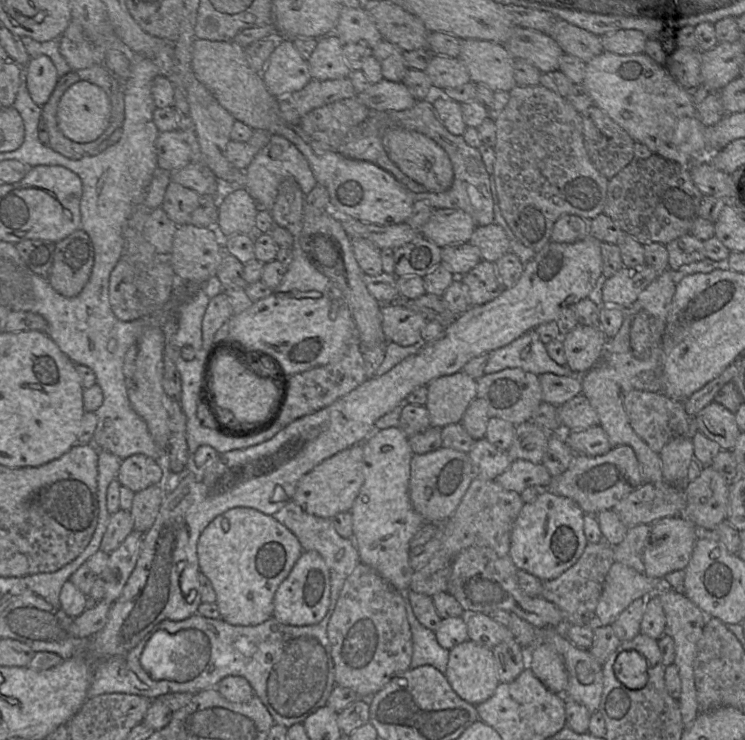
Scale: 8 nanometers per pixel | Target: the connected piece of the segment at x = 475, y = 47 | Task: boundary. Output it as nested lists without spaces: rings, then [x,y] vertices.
[[[466,39],[462,41],[458,59],[466,67],[475,85],[485,85],[494,93],[510,92],[517,86],[514,59],[504,45]]]

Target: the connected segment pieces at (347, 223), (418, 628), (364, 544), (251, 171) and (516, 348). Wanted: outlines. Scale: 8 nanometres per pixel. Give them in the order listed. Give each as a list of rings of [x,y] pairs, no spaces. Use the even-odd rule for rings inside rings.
[[[342,212],[333,215],[341,222],[349,237],[366,238],[380,249],[395,249],[422,236],[420,229],[414,229],[407,223],[380,226],[355,219]]]
[[[406,602],[406,615],[412,634],[413,654],[410,668],[430,665],[445,675],[449,650],[442,648],[434,632],[419,622],[408,602]]]
[[[399,427],[376,429],[363,444],[364,482],[353,502],[352,536],[360,563],[363,563],[401,593],[409,590],[414,573],[410,566],[410,541],[424,525],[409,496],[410,462],[413,452],[409,437]]]
[[[272,136],[269,143],[254,156],[252,162],[246,168],[245,172],[245,188],[258,204],[259,210],[272,210],[278,195],[278,187],[281,181],[288,176],[293,176],[296,179],[305,196],[317,184],[307,158],[298,150],[294,144],[281,136]],[[275,145],[282,147],[282,155],[279,159],[273,159],[270,156],[270,150]]]
[[[534,329],[525,332],[511,343],[488,353],[488,361],[484,368],[485,374],[492,374],[507,368],[522,369],[536,376],[544,373],[568,377],[580,376],[581,380],[581,375],[577,375],[566,365],[558,365],[550,358],[546,350],[546,345],[540,340],[539,335]]]

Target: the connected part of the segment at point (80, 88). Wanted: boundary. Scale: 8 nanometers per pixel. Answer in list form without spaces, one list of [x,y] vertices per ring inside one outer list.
[[[78,81],[63,94],[57,110],[58,126],[70,140],[88,143],[96,140],[110,122],[111,103],[106,92],[89,81]]]

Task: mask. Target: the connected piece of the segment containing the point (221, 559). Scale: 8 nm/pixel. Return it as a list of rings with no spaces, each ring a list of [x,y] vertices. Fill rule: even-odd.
[[[234,507],[215,517],[197,542],[199,569],[210,580],[220,617],[239,626],[255,626],[272,617],[274,594],[302,554],[297,537],[273,515]]]

